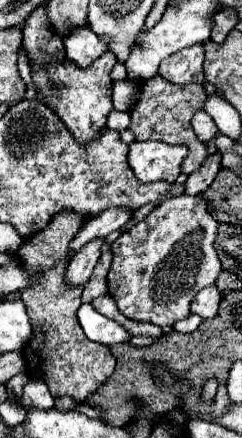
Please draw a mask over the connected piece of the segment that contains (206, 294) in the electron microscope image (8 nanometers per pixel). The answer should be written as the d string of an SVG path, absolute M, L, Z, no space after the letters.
M210 285L210 287L204 287L202 291L196 293L194 301L192 301L192 313L202 317L202 319L210 319L216 315L218 311L218 303L220 303L220 291L216 285Z

